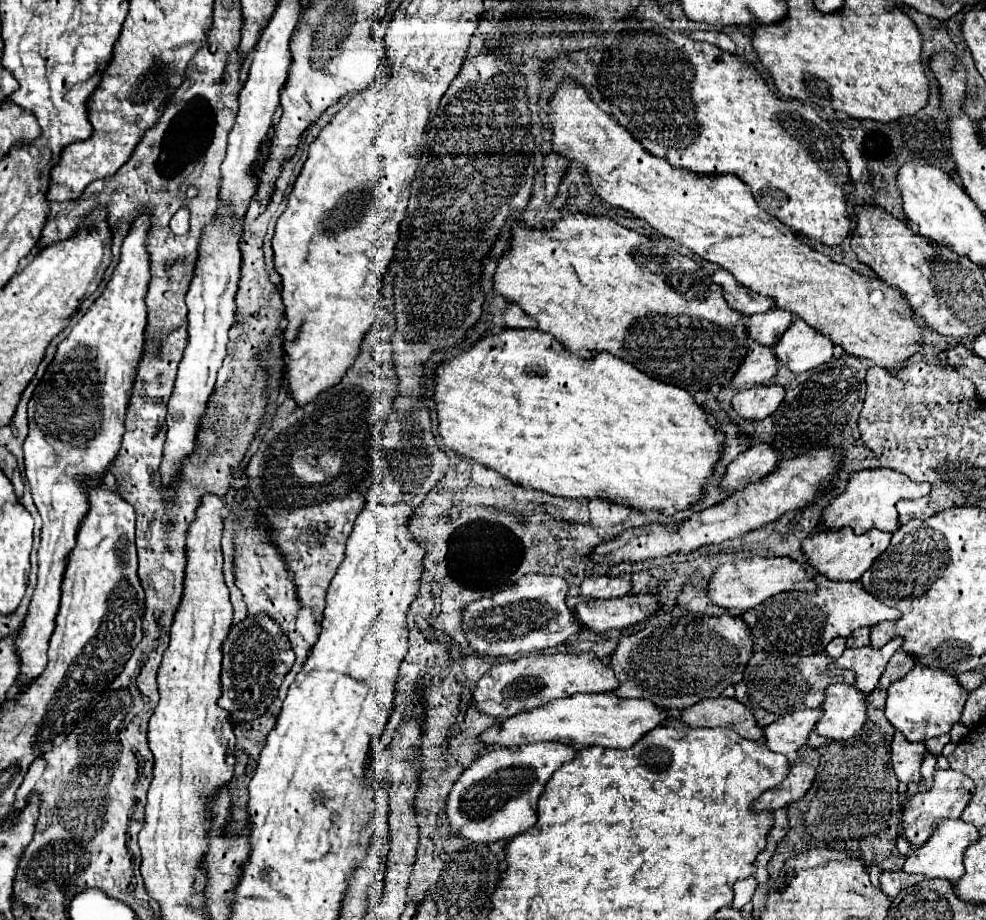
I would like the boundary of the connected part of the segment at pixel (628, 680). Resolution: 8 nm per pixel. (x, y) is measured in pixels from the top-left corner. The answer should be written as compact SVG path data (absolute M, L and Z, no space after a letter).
M696 616L696 618L674 618L660 626L648 626L638 634L624 636L608 666L614 670L620 686L614 690L618 698L642 698L656 704L662 710L684 710L702 698L716 698L724 688L734 686L742 680L744 666L752 656L752 638L748 626L740 616Z

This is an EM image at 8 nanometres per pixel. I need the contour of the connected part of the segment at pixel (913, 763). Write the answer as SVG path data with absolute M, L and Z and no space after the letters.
M896 732L892 738L892 766L902 782L920 782L920 762L926 752L922 742L908 742L904 734Z

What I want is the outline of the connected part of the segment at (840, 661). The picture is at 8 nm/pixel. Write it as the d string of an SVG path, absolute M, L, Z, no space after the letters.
M892 638L886 646L880 650L874 650L870 646L864 648L846 648L840 658L836 658L832 664L838 668L852 670L856 674L856 686L860 692L870 694L874 686L878 684L888 660L892 654L902 646L902 638Z

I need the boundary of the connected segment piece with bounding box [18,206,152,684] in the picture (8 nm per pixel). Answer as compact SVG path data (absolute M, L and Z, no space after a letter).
M146 206L140 208L124 238L120 262L106 290L94 300L68 338L58 344L54 360L28 402L30 430L24 440L24 464L34 504L38 506L44 526L38 548L38 586L24 618L22 638L18 638L18 652L22 658L20 684L40 676L48 662L46 650L58 614L66 556L76 546L78 526L88 512L88 498L78 478L82 474L92 478L102 476L120 450L126 406L144 350L146 290L150 284L150 218L150 210Z

